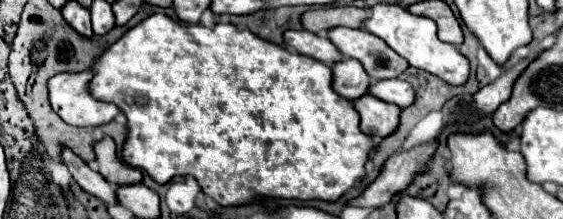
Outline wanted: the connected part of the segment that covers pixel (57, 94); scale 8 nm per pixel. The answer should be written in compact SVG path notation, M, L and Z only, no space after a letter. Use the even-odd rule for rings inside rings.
M88 70L76 74L56 74L48 82L52 108L70 126L102 126L120 114L118 106L92 98L88 88L90 78L92 72Z

